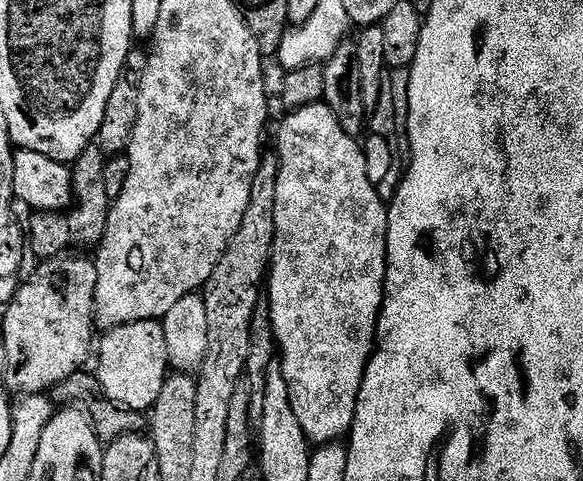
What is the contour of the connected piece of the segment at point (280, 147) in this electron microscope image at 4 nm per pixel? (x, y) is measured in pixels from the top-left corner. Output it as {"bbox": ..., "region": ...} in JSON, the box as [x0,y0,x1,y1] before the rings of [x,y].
{"bbox":[267,101,389,443],"region":[[[324,101],[304,106],[286,113],[281,122],[281,131],[277,134],[275,153],[280,161],[277,187],[275,188],[275,240],[273,256],[267,275],[267,305],[273,331],[279,347],[279,365],[291,392],[291,404],[295,408],[295,416],[299,416],[299,424],[309,437],[310,443],[341,442],[353,429],[357,401],[361,385],[365,379],[365,369],[371,360],[377,341],[377,318],[381,314],[381,305],[385,299],[385,277],[387,276],[387,230],[389,224],[389,208],[386,199],[381,199],[378,183],[367,176],[367,160],[362,143],[358,139],[347,136],[339,120],[335,120],[335,112],[325,105]]]}

